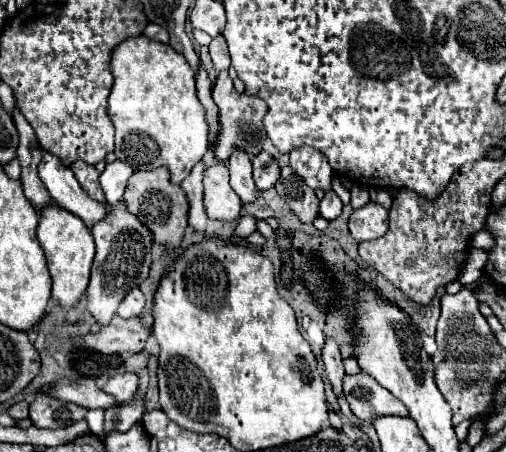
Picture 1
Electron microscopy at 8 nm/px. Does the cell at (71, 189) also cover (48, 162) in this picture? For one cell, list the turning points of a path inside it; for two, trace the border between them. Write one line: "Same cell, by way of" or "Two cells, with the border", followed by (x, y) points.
Same cell, by way of (57, 178)

